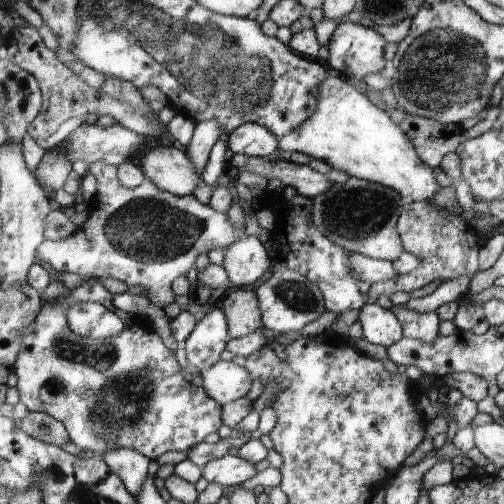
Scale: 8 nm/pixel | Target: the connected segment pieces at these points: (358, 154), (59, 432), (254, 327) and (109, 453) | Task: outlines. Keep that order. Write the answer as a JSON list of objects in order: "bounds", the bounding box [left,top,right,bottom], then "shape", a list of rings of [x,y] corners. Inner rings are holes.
[{"bounds":[278,74,440,203],"shape":[[[333,74],[321,83],[318,98],[317,108],[313,114],[300,127],[280,138],[278,150],[307,154],[312,159],[325,162],[332,169],[346,172],[351,177],[394,189],[404,201],[410,203],[430,201],[440,191],[436,172],[421,159],[413,142],[407,137],[401,126],[392,120],[388,111],[374,104],[362,92],[358,92],[352,84],[344,82],[342,78]]]},{"bounds":[20,411,71,448],"shape":[[[30,411],[20,423],[27,434],[43,443],[64,448],[68,442],[71,442],[66,427],[50,415]]]},{"bounds":[219,289,264,339],"shape":[[[253,289],[232,290],[221,300],[219,308],[227,318],[228,332],[232,339],[264,330],[257,296]]]},{"bounds":[102,447,150,495],"shape":[[[120,447],[108,449],[103,452],[102,460],[109,465],[112,472],[117,473],[124,481],[128,491],[135,495],[140,492],[148,476],[150,459],[134,449]]]}]

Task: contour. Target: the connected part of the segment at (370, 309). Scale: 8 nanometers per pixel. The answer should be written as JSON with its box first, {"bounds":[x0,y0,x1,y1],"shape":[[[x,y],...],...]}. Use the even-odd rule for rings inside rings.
{"bounds":[357,302,404,348],"shape":[[[367,302],[360,309],[357,321],[362,326],[363,338],[372,344],[384,346],[384,348],[392,346],[392,344],[397,343],[404,336],[404,325],[397,319],[397,316],[384,307],[380,308],[377,303]]]}

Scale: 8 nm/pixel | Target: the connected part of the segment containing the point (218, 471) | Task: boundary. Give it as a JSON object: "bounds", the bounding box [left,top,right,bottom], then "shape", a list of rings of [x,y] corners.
{"bounds":[202,453,258,487],"shape":[[[229,453],[222,458],[208,462],[202,467],[202,476],[208,482],[216,482],[222,486],[234,487],[254,478],[258,474],[256,463],[243,461],[238,455]]]}

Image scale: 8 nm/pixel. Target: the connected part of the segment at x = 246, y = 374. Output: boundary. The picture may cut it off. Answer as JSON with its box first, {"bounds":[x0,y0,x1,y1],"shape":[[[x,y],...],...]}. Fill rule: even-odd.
{"bounds":[203,361,252,405],"shape":[[[216,361],[203,376],[203,387],[207,395],[221,405],[233,403],[245,397],[252,388],[252,375],[246,367],[240,368],[233,361]]]}

